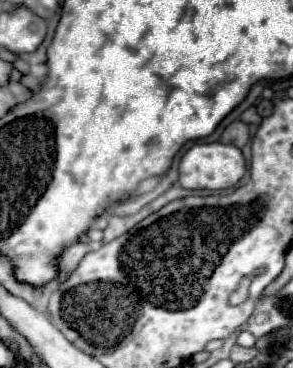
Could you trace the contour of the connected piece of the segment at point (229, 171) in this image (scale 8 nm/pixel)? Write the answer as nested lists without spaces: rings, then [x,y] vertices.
[[[212,142],[212,144],[194,144],[180,160],[180,184],[188,190],[224,190],[234,186],[246,172],[246,160],[240,148],[232,144]]]

